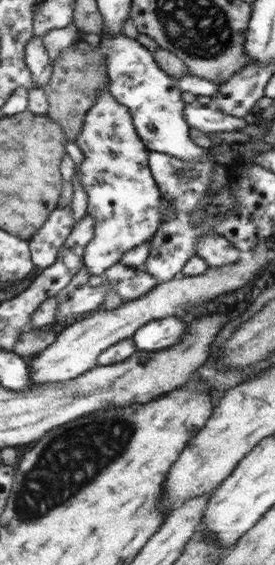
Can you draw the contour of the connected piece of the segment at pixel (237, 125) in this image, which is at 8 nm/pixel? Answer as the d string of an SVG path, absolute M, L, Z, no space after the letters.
M186 105L186 122L191 127L197 128L205 133L216 133L216 131L243 131L250 129L251 118L244 119L224 114L212 105L196 107L196 105Z

